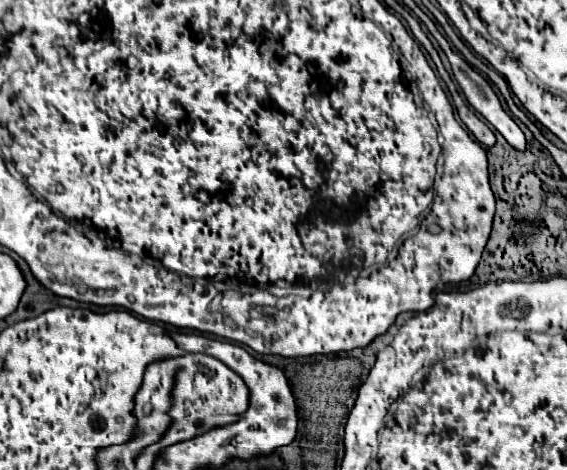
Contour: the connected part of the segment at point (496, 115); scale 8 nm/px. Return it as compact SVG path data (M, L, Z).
M431 32L433 38L439 42L439 46L443 48L443 52L447 52L447 58L451 62L451 70L453 70L453 76L459 84L459 88L463 90L467 102L491 124L495 126L501 136L519 152L525 150L525 136L523 132L519 130L519 126L511 120L511 116L503 110L497 94L493 92L493 88L489 86L489 82L479 74L475 72L453 48L451 44L443 38L441 32Z

